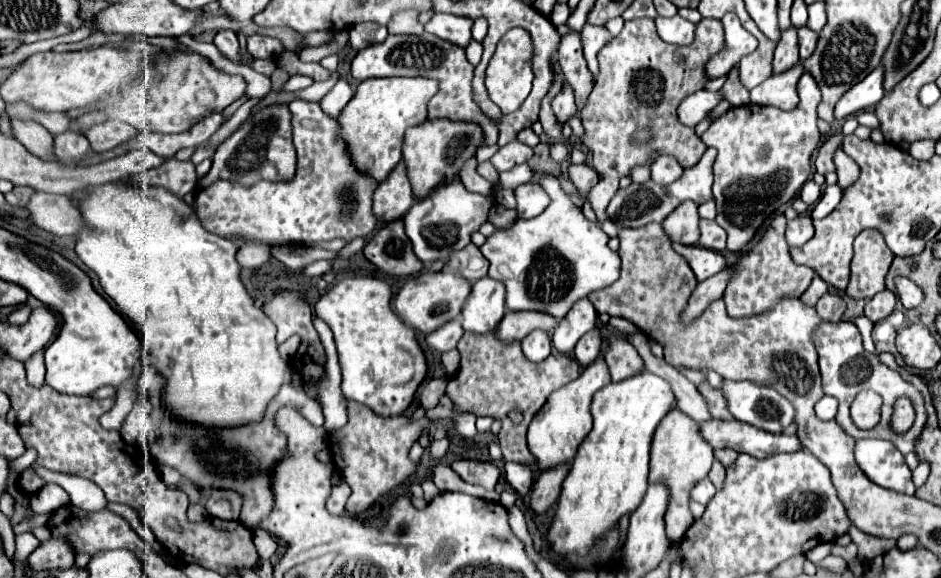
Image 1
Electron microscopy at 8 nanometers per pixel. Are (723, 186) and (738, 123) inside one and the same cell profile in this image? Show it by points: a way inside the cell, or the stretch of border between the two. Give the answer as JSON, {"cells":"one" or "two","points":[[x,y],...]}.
{"cells":"one","points":[[727,146]]}

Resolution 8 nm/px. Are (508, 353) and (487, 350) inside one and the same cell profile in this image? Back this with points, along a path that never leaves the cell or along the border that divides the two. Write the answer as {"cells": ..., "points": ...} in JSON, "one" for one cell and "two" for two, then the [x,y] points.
{"cells":"one","points":[[498,358]]}

